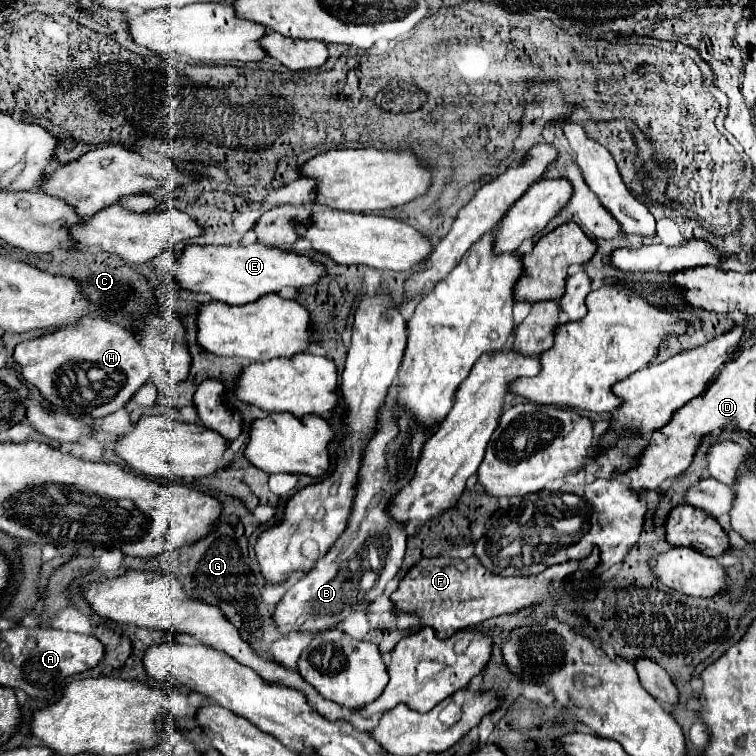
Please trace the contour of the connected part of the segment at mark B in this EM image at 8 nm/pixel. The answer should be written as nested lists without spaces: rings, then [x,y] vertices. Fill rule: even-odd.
[[[387,398],[377,414],[377,428],[371,436],[361,470],[355,486],[353,508],[347,520],[347,528],[341,538],[329,548],[329,552],[317,560],[317,564],[307,572],[299,582],[289,586],[285,596],[275,608],[277,626],[297,626],[297,630],[323,632],[329,626],[337,624],[353,610],[365,610],[367,604],[375,600],[377,594],[383,594],[389,580],[401,568],[407,544],[405,526],[391,516],[387,516],[387,506],[391,498],[405,488],[415,476],[415,468],[421,456],[421,448],[435,428],[421,426],[407,408],[395,404],[393,398]],[[365,574],[375,574],[373,586],[365,586]]]

